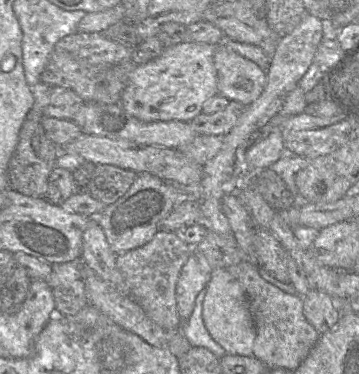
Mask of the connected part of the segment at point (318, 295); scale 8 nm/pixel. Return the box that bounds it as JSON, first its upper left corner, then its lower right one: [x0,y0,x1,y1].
[302,287,341,335]

